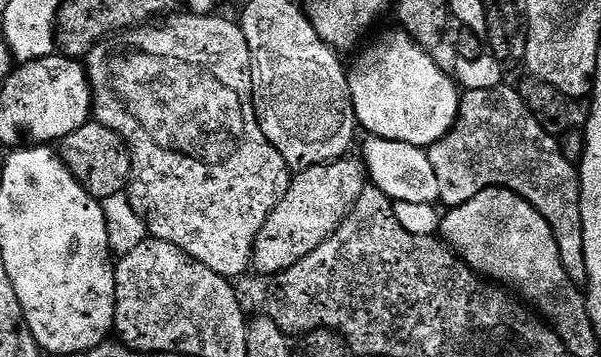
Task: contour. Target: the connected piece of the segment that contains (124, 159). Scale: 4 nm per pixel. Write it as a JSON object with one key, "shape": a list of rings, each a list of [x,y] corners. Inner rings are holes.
{"shape":[[[95,122],[83,124],[74,134],[59,141],[58,155],[74,178],[98,201],[124,192],[132,173],[132,151],[114,130]]]}

